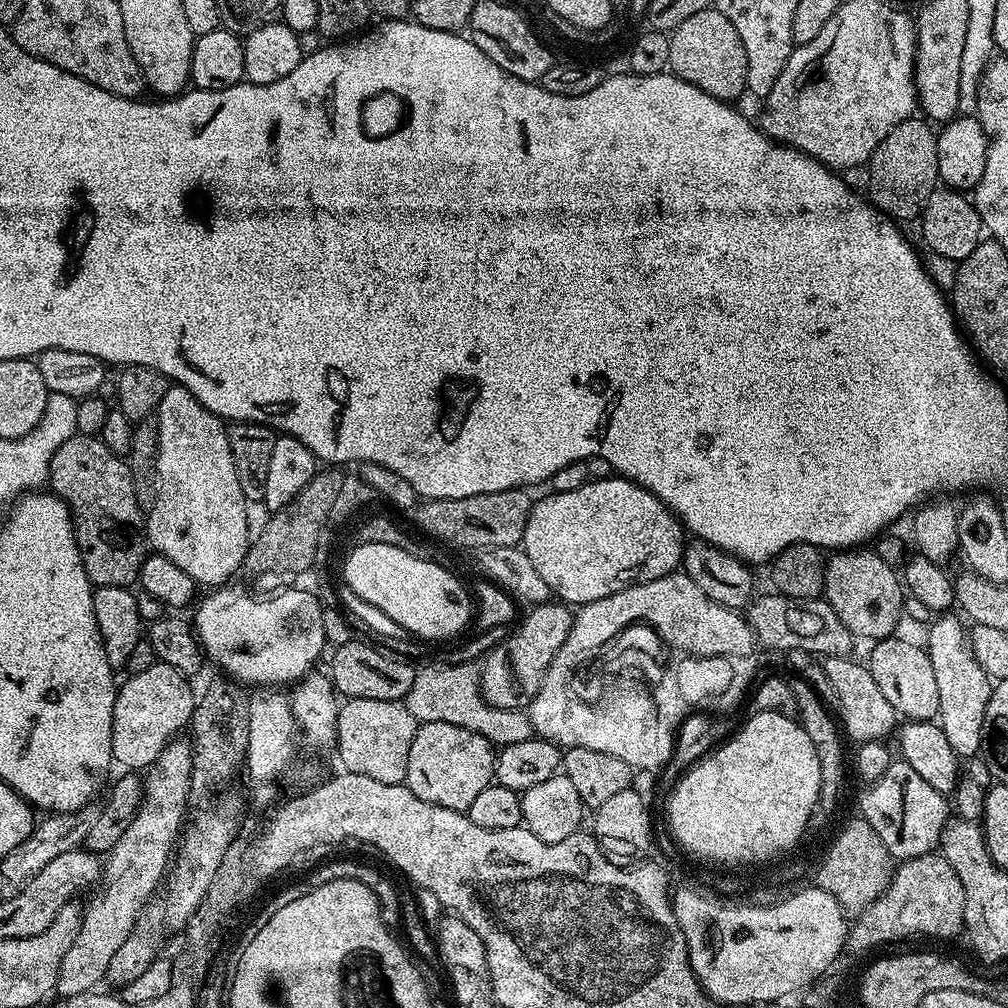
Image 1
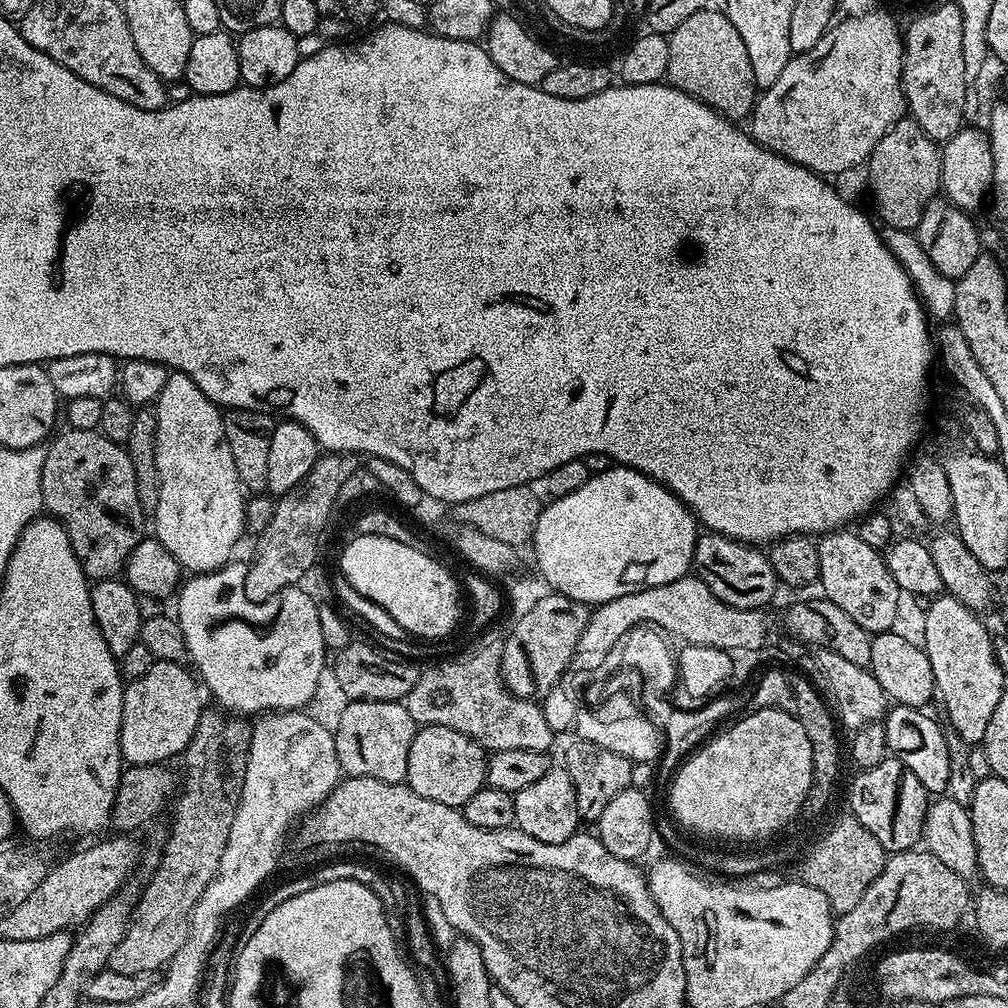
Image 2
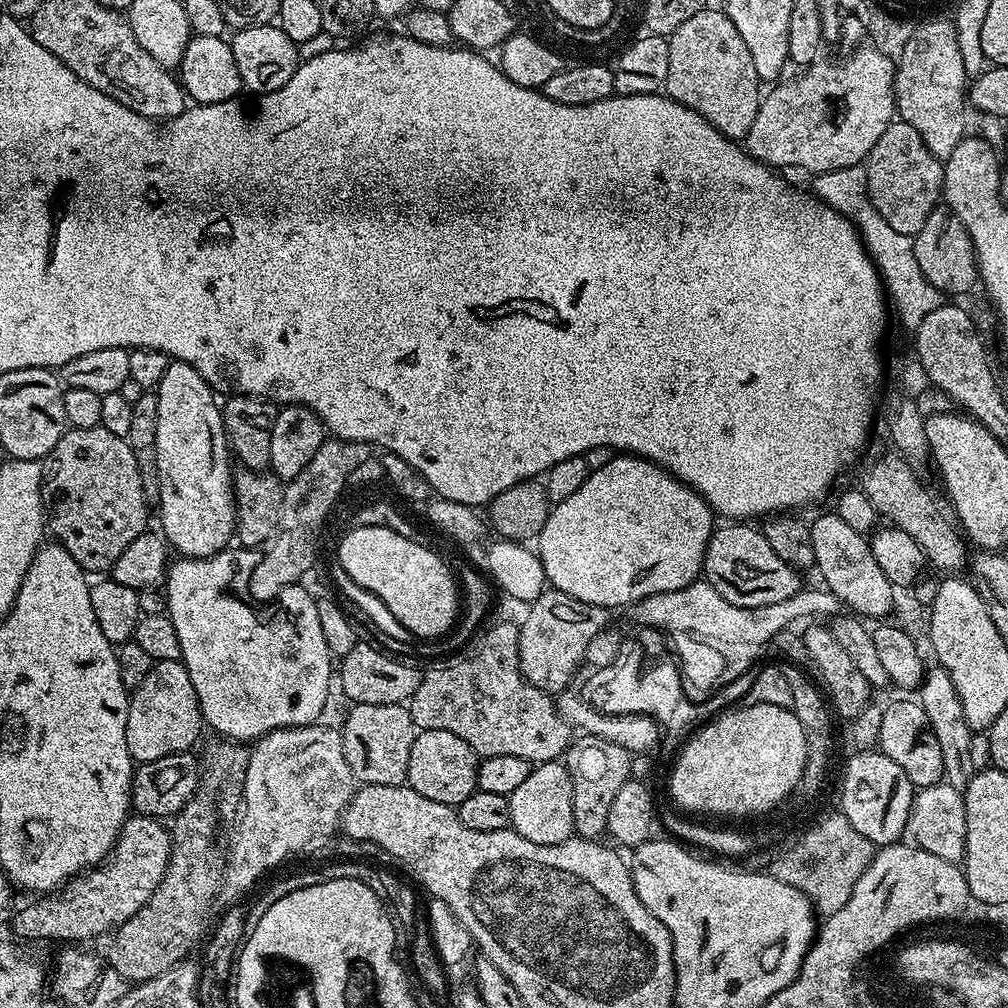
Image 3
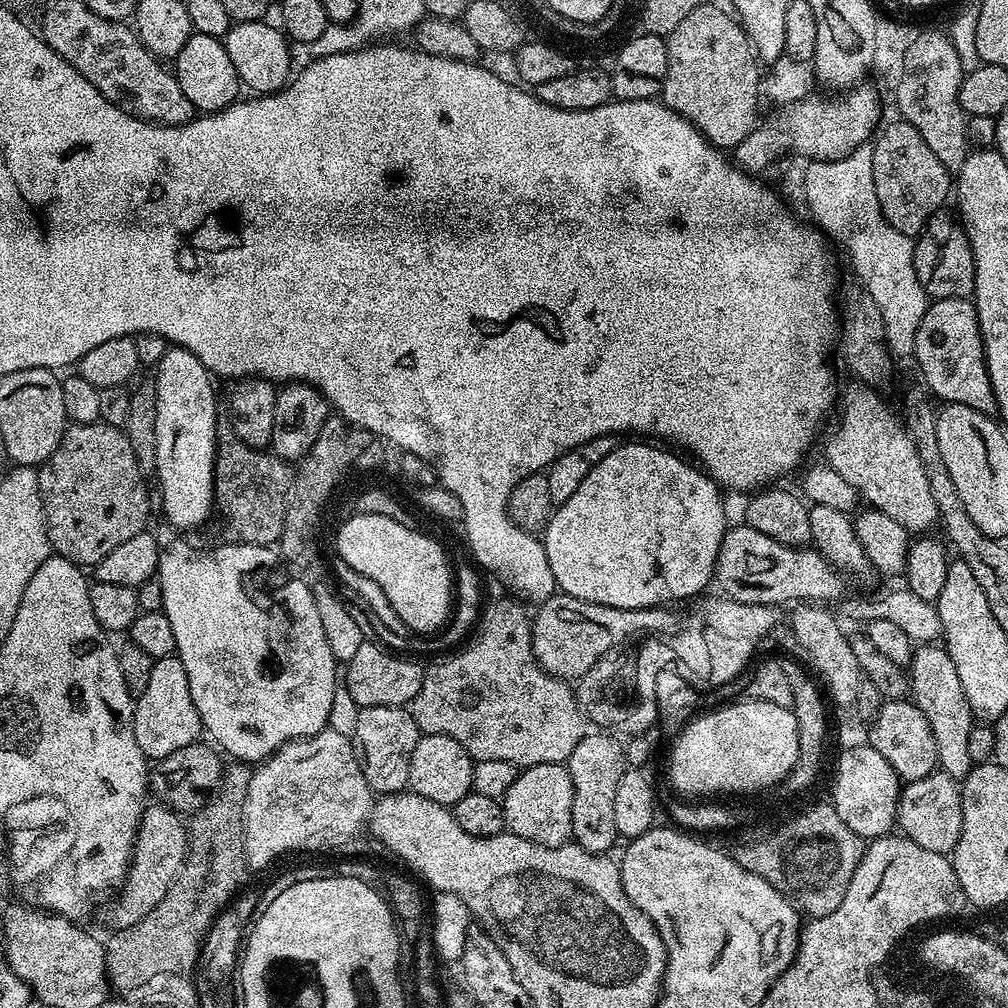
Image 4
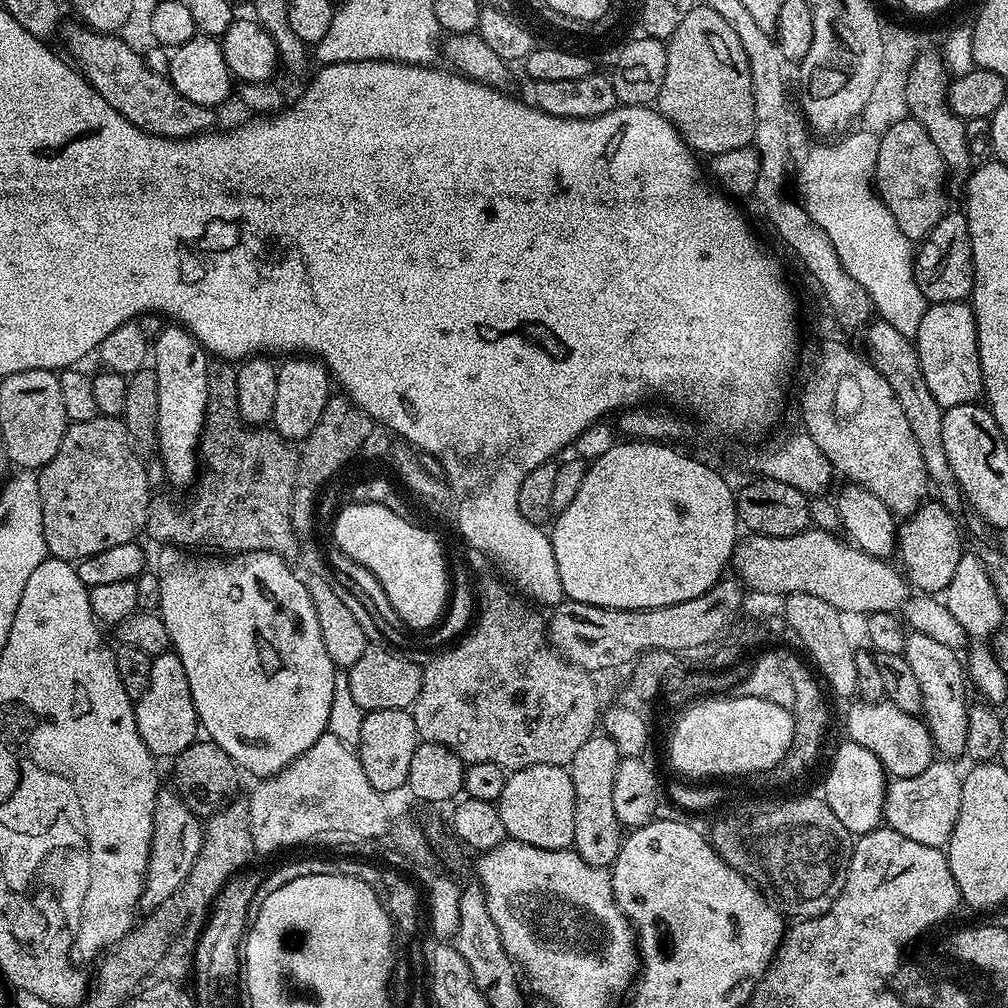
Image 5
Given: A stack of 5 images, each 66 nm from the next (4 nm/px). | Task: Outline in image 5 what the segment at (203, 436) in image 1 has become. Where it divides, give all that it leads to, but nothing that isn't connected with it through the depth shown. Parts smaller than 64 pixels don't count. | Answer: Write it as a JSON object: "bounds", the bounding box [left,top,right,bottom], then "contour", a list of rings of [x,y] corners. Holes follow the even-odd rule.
{"bounds":[150,326,209,488],"contour":[[[168,326],[156,336],[156,345],[151,345],[150,352],[156,355],[154,371],[158,378],[158,418],[156,419],[156,442],[158,457],[164,463],[164,472],[176,488],[184,488],[193,483],[198,476],[198,449],[200,435],[204,433],[204,416],[208,405],[208,366],[209,353],[196,341],[191,332],[179,326]]]}

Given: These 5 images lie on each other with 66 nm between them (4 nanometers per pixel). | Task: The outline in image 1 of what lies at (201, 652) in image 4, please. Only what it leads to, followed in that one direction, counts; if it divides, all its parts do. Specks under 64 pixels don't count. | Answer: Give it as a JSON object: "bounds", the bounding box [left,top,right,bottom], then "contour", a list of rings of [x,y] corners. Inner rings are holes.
{"bounds":[194,586,326,686],"contour":[[[226,586],[217,587],[209,592],[212,593],[204,601],[201,599],[195,605],[197,608],[194,631],[205,657],[209,661],[213,660],[224,671],[221,673],[227,674],[233,681],[243,686],[251,686],[250,684],[256,684],[252,686],[284,686],[280,684],[292,686],[317,667],[316,659],[319,658],[320,651],[326,648],[322,626],[325,606],[313,593],[303,593],[302,590],[290,587],[280,592],[278,598],[272,598],[270,605],[255,605],[245,599],[241,591],[230,590]]]}

